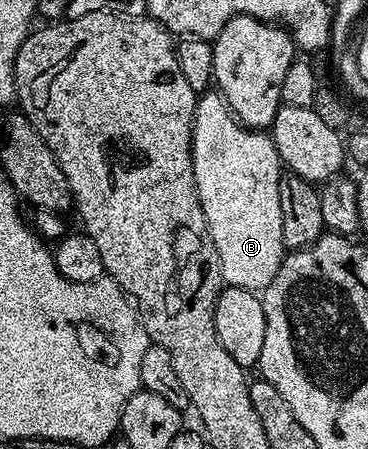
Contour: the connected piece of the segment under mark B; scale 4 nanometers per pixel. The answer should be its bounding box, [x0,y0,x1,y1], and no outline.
[192,92,284,292]

